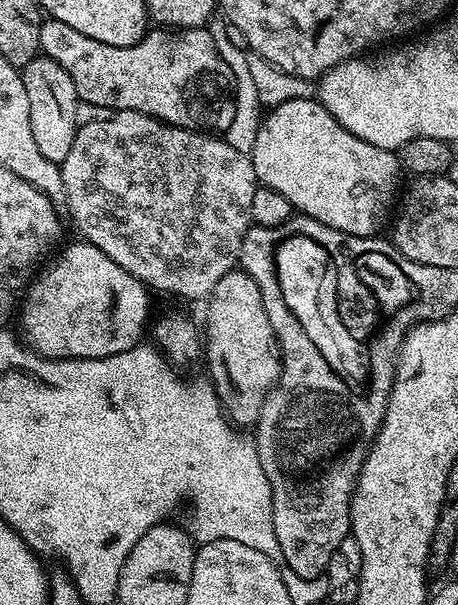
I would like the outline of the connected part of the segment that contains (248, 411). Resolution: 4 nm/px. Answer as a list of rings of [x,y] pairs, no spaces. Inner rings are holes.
[[[239,267],[217,279],[217,287],[213,287],[210,297],[206,298],[206,305],[205,361],[207,357],[207,369],[211,372],[209,380],[215,387],[215,394],[219,397],[219,404],[223,406],[224,414],[236,426],[250,426],[259,418],[268,391],[274,387],[279,374],[283,371],[283,359],[279,351],[279,340],[275,338],[273,331],[273,323],[269,323],[269,315],[265,315],[265,303],[261,299],[257,283],[253,283],[248,273],[244,273]]]

